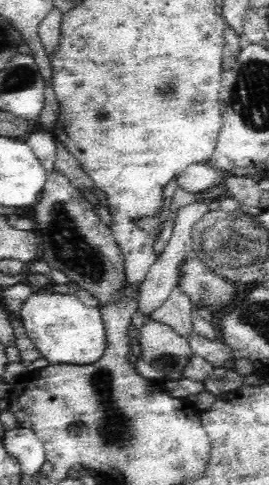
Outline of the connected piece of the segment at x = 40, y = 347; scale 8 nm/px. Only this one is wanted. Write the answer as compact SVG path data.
M51 287L39 289L36 292L31 291L18 308L18 317L20 323L23 324L23 328L25 328L27 338L33 344L33 348L49 362L91 364L101 357L105 350L106 334L100 309L83 304L75 293L61 294L53 291Z

